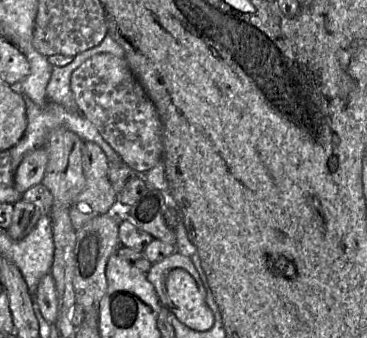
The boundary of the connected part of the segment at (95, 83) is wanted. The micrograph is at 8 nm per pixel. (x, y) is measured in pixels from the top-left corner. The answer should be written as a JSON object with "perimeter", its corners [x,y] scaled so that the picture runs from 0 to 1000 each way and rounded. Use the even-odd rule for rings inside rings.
{"perimeter":[[[297,157],[251,166],[199,210],[191,254],[215,331],[245,355],[281,411],[327,459],[360,500],[395,512],[441,476],[441,379],[420,308],[357,213],[341,172]]]}

